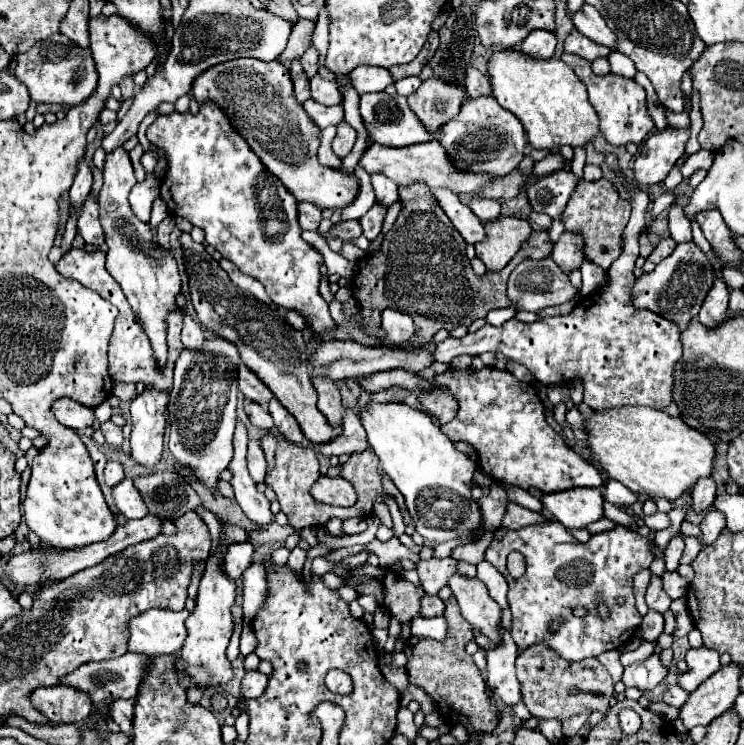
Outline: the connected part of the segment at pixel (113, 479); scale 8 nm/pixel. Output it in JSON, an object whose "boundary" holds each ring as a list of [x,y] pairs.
{"boundary":[[[114,460],[108,462],[106,468],[104,468],[104,480],[106,480],[106,484],[112,488],[112,486],[116,486],[122,478],[124,478],[122,464],[120,464],[120,462],[114,462]]]}

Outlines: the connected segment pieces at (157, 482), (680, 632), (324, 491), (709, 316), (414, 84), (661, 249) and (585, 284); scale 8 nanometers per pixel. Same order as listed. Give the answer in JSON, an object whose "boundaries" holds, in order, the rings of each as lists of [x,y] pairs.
{"boundaries":[[[[154,472],[144,478],[136,478],[134,486],[138,488],[142,500],[148,506],[150,514],[180,518],[188,510],[196,510],[200,506],[198,494],[180,478],[176,472]]],[[[682,612],[676,616],[676,630],[674,630],[674,636],[688,636],[690,630],[694,628],[694,622],[692,622],[692,616],[688,612]]],[[[320,476],[314,482],[310,494],[314,496],[314,500],[330,506],[352,506],[356,502],[356,490],[344,478]]],[[[716,280],[700,308],[698,320],[706,324],[706,328],[716,328],[726,320],[726,316],[728,316],[728,290],[722,280]]],[[[410,76],[410,78],[404,78],[400,82],[394,82],[396,86],[396,92],[398,94],[404,94],[404,96],[410,96],[418,86],[420,86],[420,78],[418,76]]],[[[672,238],[660,240],[660,244],[654,248],[654,252],[646,258],[646,264],[644,264],[642,270],[644,270],[644,272],[652,272],[658,262],[662,262],[666,256],[670,256],[670,254],[674,252],[674,248],[676,248],[676,242],[674,242]]],[[[584,260],[580,272],[582,272],[582,288],[580,288],[580,292],[584,296],[598,290],[606,282],[606,272],[602,268],[598,268],[596,264],[588,262],[588,260]]]]}

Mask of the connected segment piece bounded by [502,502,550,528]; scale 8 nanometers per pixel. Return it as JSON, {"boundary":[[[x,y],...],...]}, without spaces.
{"boundary":[[[508,504],[508,512],[504,516],[504,526],[506,528],[524,528],[524,526],[532,526],[532,524],[546,524],[550,522],[548,516],[540,514],[540,512],[532,512],[528,508],[522,508],[518,504]]]}

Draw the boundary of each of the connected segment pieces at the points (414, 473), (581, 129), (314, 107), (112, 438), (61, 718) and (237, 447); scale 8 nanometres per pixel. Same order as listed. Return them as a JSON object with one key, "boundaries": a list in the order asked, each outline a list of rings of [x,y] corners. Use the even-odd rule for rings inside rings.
{"boundaries":[[[[368,404],[364,412],[360,414],[362,426],[368,434],[368,444],[380,458],[382,470],[390,476],[390,480],[396,484],[396,488],[402,492],[406,500],[406,508],[416,522],[416,532],[426,538],[428,542],[450,542],[460,540],[464,534],[472,538],[472,542],[478,540],[478,534],[484,532],[482,524],[482,512],[476,500],[470,498],[472,490],[472,476],[474,476],[474,462],[460,450],[456,450],[454,442],[440,430],[438,424],[432,422],[432,418],[412,406],[406,404]]],[[[502,50],[490,58],[488,72],[496,102],[522,122],[532,148],[548,152],[562,144],[584,148],[600,134],[600,118],[588,102],[586,86],[562,60],[534,60],[516,50]]],[[[312,98],[306,100],[306,102],[302,104],[302,108],[304,108],[304,112],[310,116],[310,120],[314,120],[314,124],[316,124],[320,130],[324,130],[324,128],[330,126],[330,124],[340,124],[342,118],[344,118],[342,106],[322,106],[322,104],[314,102]]],[[[108,420],[108,422],[102,422],[100,432],[104,434],[106,442],[108,442],[112,448],[118,448],[118,446],[122,444],[122,440],[124,440],[124,436],[122,436],[122,428],[116,426],[116,424],[112,424],[110,420]]],[[[50,686],[36,688],[30,694],[32,706],[42,712],[54,724],[72,724],[88,718],[92,702],[86,692],[70,686]]],[[[236,424],[234,432],[234,458],[230,462],[230,470],[234,474],[232,487],[236,502],[244,510],[244,514],[258,526],[266,526],[274,522],[274,514],[270,512],[270,502],[264,494],[256,489],[256,482],[251,478],[246,465],[248,436],[244,424]]]]}

